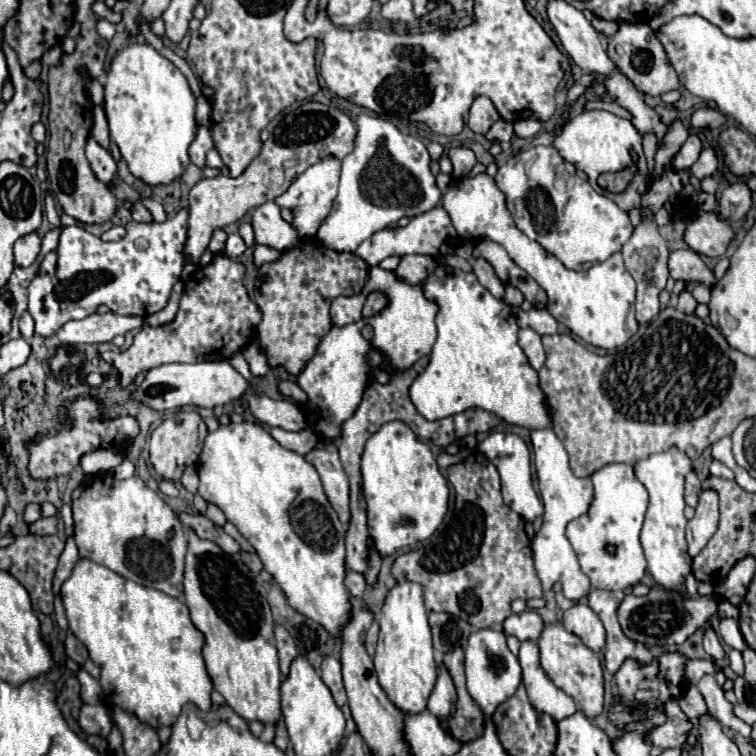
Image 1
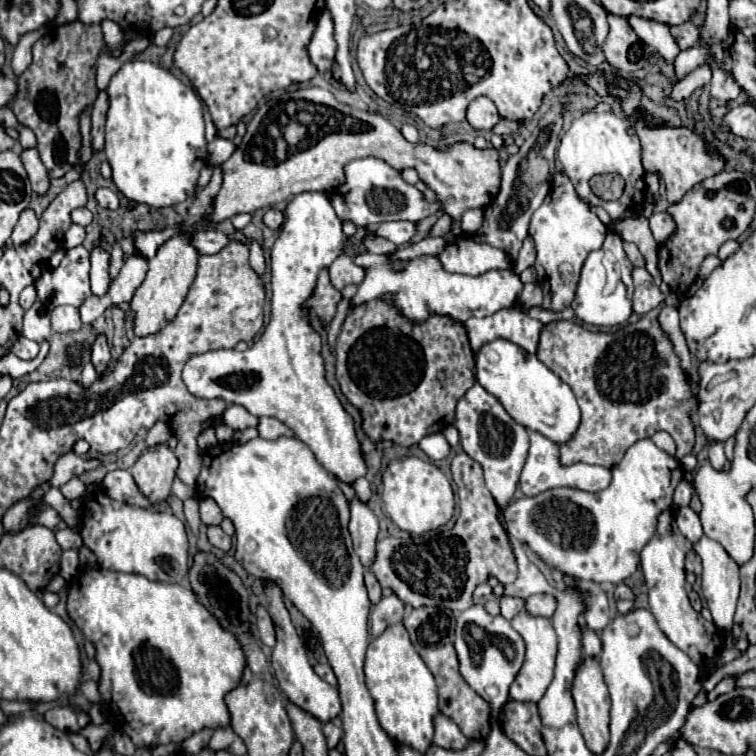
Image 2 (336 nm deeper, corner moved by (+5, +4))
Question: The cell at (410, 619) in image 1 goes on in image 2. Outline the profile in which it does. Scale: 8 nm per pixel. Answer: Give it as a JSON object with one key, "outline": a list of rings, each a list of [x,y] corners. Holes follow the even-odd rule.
{"outline":[[[393,623],[383,635],[373,641],[373,649],[367,649],[365,657],[365,677],[369,693],[375,701],[375,711],[381,727],[389,733],[393,741],[411,745],[421,753],[433,741],[433,717],[437,709],[437,685],[427,669],[421,655],[415,651],[405,625]]]}

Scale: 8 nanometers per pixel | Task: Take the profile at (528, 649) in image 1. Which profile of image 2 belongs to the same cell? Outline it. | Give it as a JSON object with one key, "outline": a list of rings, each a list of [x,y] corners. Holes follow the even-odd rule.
{"outline":[[[527,611],[517,613],[511,619],[511,625],[523,637],[527,651],[525,651],[523,667],[517,673],[517,677],[515,677],[515,681],[513,681],[511,689],[509,689],[509,699],[537,703],[545,695],[545,691],[547,691],[547,687],[549,687],[549,683],[553,679],[555,655],[557,655],[557,635],[555,635],[555,629],[553,629],[549,619],[545,619],[545,617],[531,617]]]}

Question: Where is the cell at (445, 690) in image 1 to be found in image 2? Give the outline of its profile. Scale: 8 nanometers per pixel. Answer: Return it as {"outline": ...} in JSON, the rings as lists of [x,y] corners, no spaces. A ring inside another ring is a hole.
{"outline":[[[441,711],[435,715],[433,719],[435,725],[435,737],[433,743],[435,745],[443,745],[445,749],[463,749],[463,745],[467,745],[467,737],[461,733],[461,729]]]}

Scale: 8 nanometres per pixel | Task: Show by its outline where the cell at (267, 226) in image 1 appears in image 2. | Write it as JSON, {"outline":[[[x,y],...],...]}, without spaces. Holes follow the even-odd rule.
{"outline":[[[269,209],[265,215],[263,215],[263,223],[273,229],[273,231],[279,231],[281,223],[283,223],[283,213],[279,209]]]}

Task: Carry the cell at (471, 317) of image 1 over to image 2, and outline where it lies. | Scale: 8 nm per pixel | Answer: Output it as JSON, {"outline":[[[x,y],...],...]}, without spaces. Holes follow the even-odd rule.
{"outline":[[[493,339],[477,351],[477,383],[497,397],[505,411],[529,431],[537,431],[555,443],[565,443],[579,427],[579,405],[567,383],[563,383],[537,355],[523,351],[507,339]]]}

